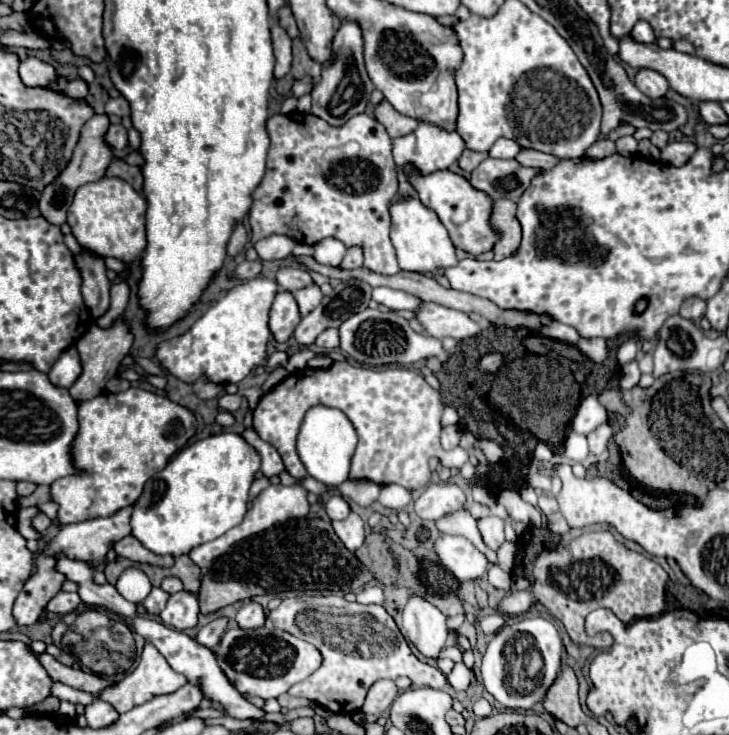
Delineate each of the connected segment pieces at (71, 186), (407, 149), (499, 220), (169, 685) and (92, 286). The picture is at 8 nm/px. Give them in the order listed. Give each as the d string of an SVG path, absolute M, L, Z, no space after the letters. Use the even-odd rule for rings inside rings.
M94 114L80 130L80 140L76 144L76 150L72 154L72 160L68 162L68 166L58 174L58 178L48 184L44 190L42 190L42 196L40 196L40 212L42 216L50 222L50 224L64 224L66 222L66 212L68 212L68 206L72 204L74 200L74 194L76 190L82 186L82 184L88 184L88 182L94 182L94 180L100 180L110 162L114 160L114 152L112 148L106 144L106 130L110 126L110 120L108 120L108 114Z
M424 122L414 132L410 132L408 136L395 138L392 141L392 154L394 160L396 160L396 170L398 170L398 196L402 200L410 200L410 198L416 196L416 190L406 176L406 166L408 164L412 168L416 168L422 176L426 176L426 174L432 174L436 170L448 168L452 162L456 162L460 158L464 148L466 148L466 144L464 144L464 140L460 138L458 132L438 130L438 126L430 126L430 124L424 124Z
M496 200L494 202L494 214L492 214L492 226L498 230L500 240L494 246L496 260L504 260L512 256L522 242L522 228L516 218L518 204L512 200Z
M148 642L148 644L144 646L144 652L142 652L142 656L140 656L138 666L136 666L130 674L126 674L116 686L106 688L106 690L100 694L100 698L102 698L104 702L110 702L120 714L124 714L124 712L132 710L134 706L148 702L152 696L170 694L170 692L178 690L178 688L184 686L184 684L186 684L186 678L182 678L182 674L174 672L174 670L170 668L170 664L166 662L166 658L162 658L162 654L160 654L154 646L150 646L150 642Z
M82 252L80 256L76 256L76 264L82 272L84 304L90 310L92 320L98 320L110 306L110 280L106 278L104 260L96 254Z

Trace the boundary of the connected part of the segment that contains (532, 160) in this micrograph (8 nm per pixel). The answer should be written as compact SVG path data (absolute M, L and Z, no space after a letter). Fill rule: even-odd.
M522 150L516 156L516 160L522 162L522 166L532 166L532 168L542 168L542 170L550 170L560 162L560 158L556 158L552 154L538 152L538 150Z

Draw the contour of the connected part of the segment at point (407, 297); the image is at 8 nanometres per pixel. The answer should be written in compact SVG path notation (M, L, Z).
M374 288L372 300L376 300L378 304L382 304L390 310L416 310L418 302L420 302L412 294L406 294L402 290L390 290L390 288Z

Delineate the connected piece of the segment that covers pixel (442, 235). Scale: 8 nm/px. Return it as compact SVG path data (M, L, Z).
M414 198L410 202L396 200L390 206L390 216L392 216L390 238L396 248L396 258L398 258L400 270L418 272L418 274L430 272L432 276L444 276L446 268L458 264L456 250L446 234L446 228L442 226L442 222L438 220L438 216L432 210L422 206L422 202L418 198Z

